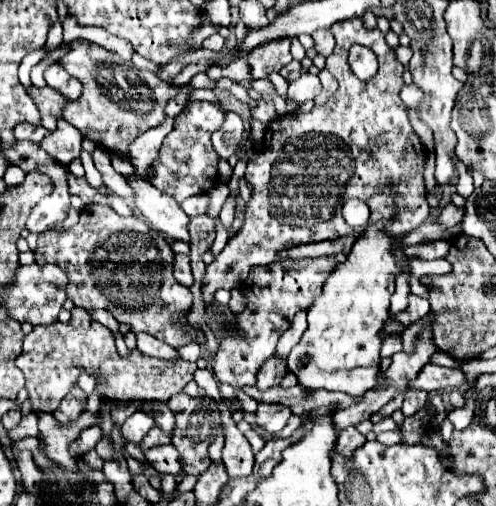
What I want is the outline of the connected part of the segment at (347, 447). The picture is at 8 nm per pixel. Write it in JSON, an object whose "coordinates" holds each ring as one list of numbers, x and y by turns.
{"coordinates":[[351,426,351,428,347,428,347,430,343,430,343,432,339,434,337,452,341,452,343,456,351,456,351,452,353,452,355,448,363,446,365,442,367,442,367,438,365,438,355,426]]}

